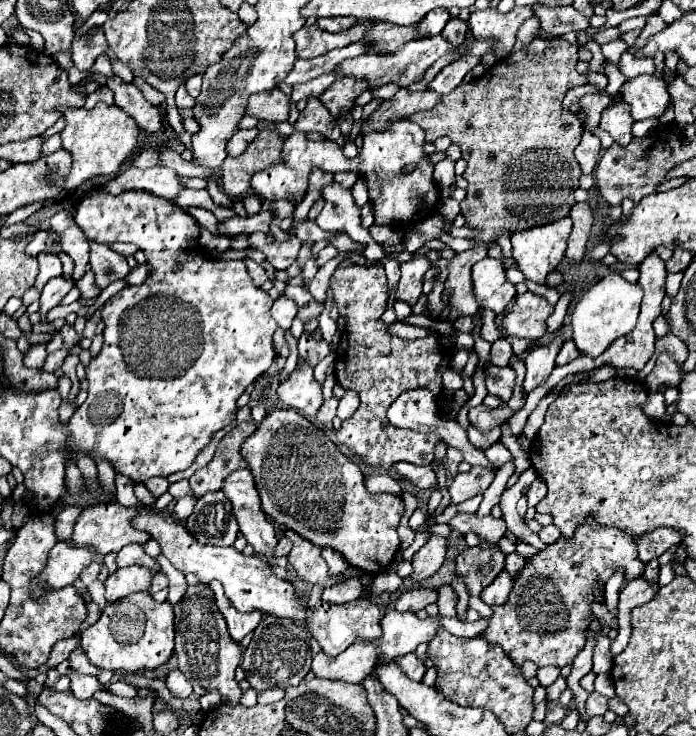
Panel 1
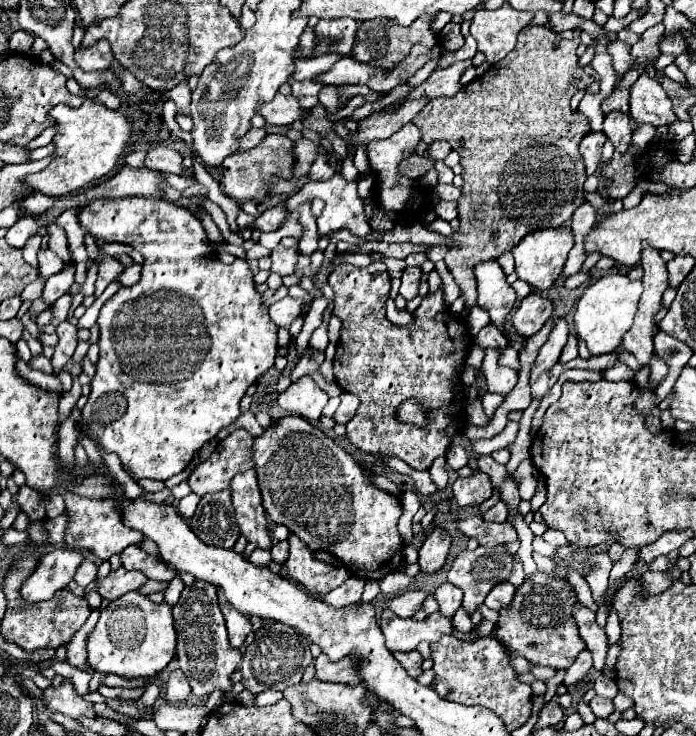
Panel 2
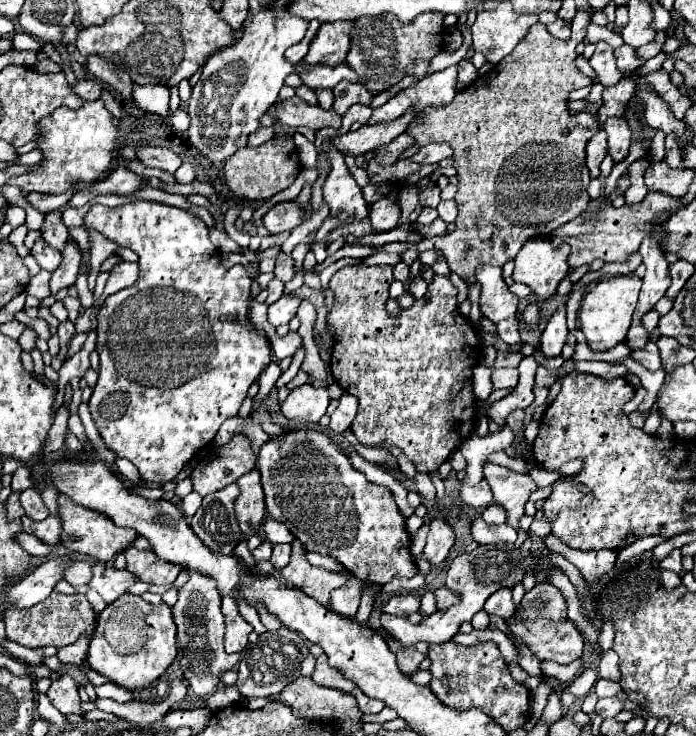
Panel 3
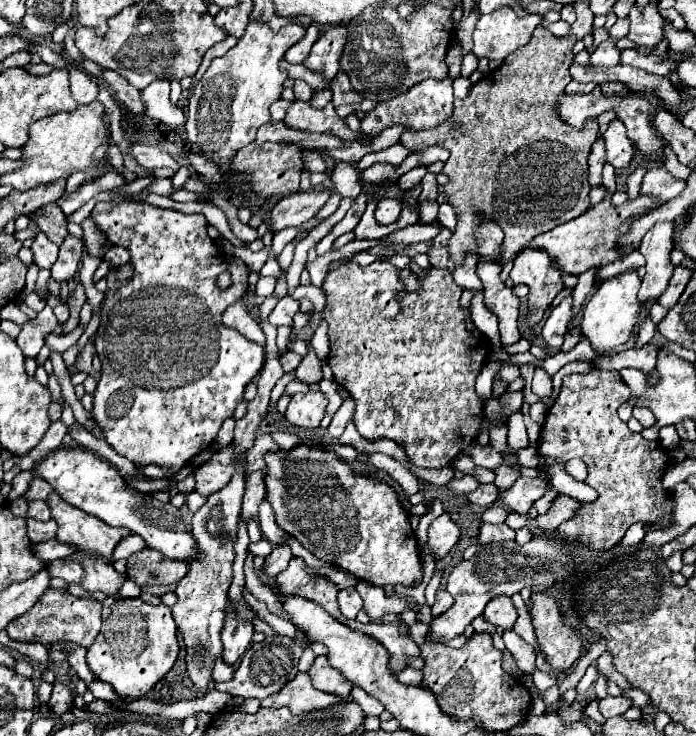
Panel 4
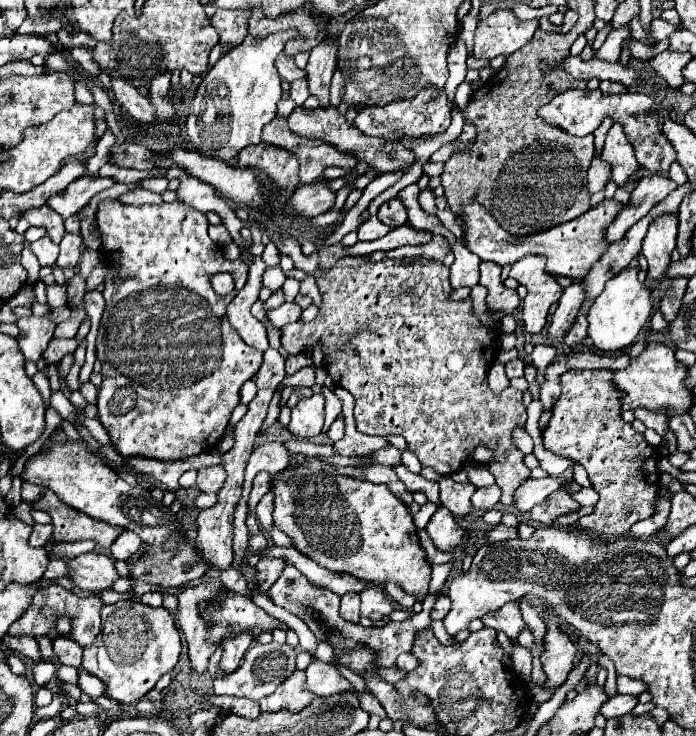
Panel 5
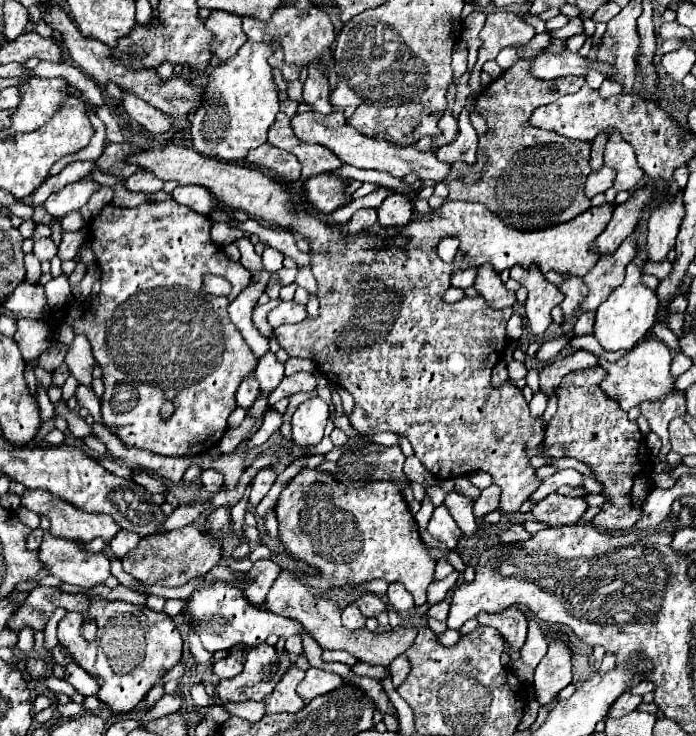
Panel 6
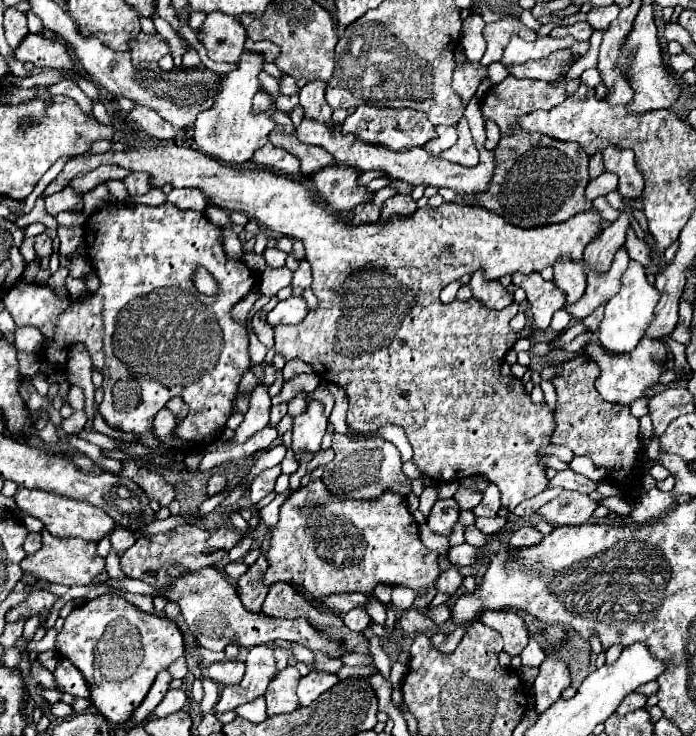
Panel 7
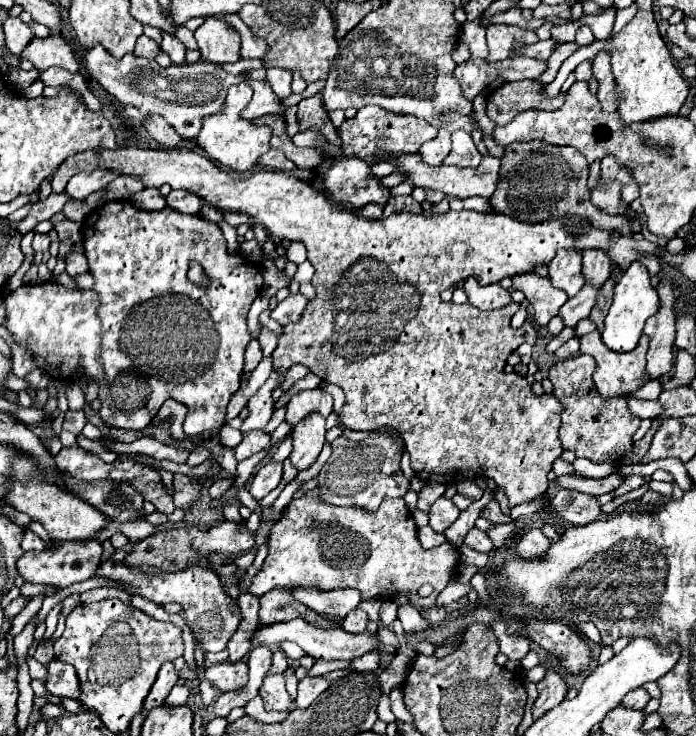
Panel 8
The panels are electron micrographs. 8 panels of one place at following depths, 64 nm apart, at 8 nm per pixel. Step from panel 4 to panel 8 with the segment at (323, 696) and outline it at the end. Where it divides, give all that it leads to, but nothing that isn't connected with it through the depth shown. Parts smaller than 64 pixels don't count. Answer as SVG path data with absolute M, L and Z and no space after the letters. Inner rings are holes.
M274 674L268 676L260 688L260 696L264 698L264 706L268 712L290 712L294 708L294 698L286 690L286 676Z

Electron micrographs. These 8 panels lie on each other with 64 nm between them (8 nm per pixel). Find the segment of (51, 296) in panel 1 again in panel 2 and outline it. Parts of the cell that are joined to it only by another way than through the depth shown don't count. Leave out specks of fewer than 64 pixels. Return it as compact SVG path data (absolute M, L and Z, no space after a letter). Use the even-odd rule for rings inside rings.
M74 264L66 266L62 272L58 272L58 274L48 278L48 282L44 284L44 292L42 292L44 302L48 306L54 304L60 296L64 296L70 290L72 284L74 284Z

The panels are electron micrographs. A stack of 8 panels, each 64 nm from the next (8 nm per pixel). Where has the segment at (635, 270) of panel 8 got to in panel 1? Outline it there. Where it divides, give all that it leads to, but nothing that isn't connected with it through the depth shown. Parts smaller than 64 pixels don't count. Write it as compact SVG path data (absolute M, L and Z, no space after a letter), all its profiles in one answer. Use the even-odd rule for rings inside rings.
M608 274L600 282L590 286L576 302L574 314L572 314L572 330L574 330L572 340L576 348L584 356L590 356L590 358L600 356L600 352L604 352L612 344L612 340L632 332L638 320L640 302L642 302L640 284L630 284L620 274Z

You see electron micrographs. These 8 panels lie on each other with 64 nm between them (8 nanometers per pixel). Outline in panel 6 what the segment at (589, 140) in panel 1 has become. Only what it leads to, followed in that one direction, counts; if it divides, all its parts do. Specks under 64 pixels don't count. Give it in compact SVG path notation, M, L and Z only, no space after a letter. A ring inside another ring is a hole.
M602 166L602 170L592 172L592 174L588 176L588 182L586 182L586 196L592 198L592 196L596 196L598 192L606 192L606 190L612 186L614 176L616 176L616 172L614 172L610 166Z

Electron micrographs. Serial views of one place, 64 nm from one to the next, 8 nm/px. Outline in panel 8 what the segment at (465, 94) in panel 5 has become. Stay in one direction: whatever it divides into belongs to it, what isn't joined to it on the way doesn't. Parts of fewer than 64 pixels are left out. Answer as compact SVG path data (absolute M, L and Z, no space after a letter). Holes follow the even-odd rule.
M456 130L452 134L452 150L446 156L444 164L454 164L454 166L462 166L462 168L466 168L466 166L476 168L480 164L480 158L482 158L482 154L474 146L472 136L466 134L464 130Z

